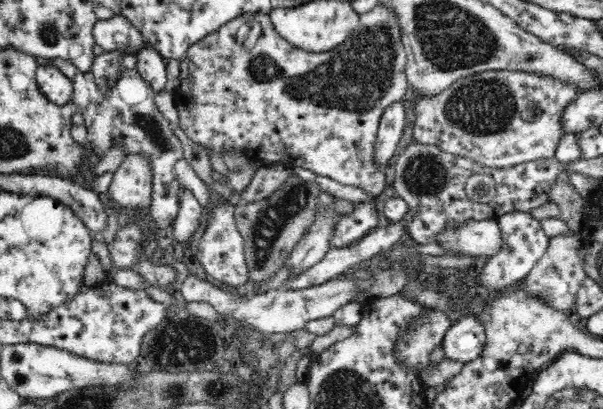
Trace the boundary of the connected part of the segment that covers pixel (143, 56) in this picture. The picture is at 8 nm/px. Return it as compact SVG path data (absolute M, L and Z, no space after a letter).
M147 46L136 53L137 72L144 81L152 86L154 92L159 93L166 85L167 60L156 49Z

